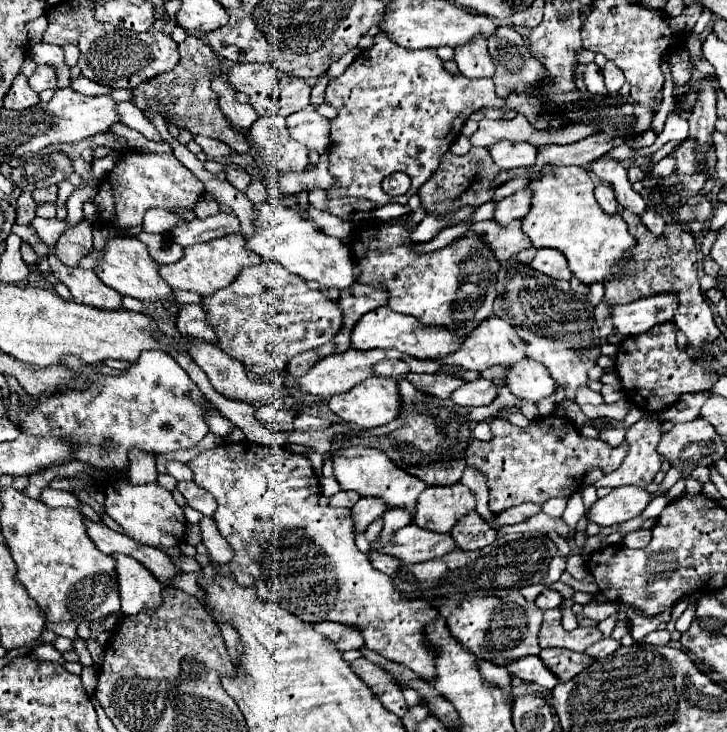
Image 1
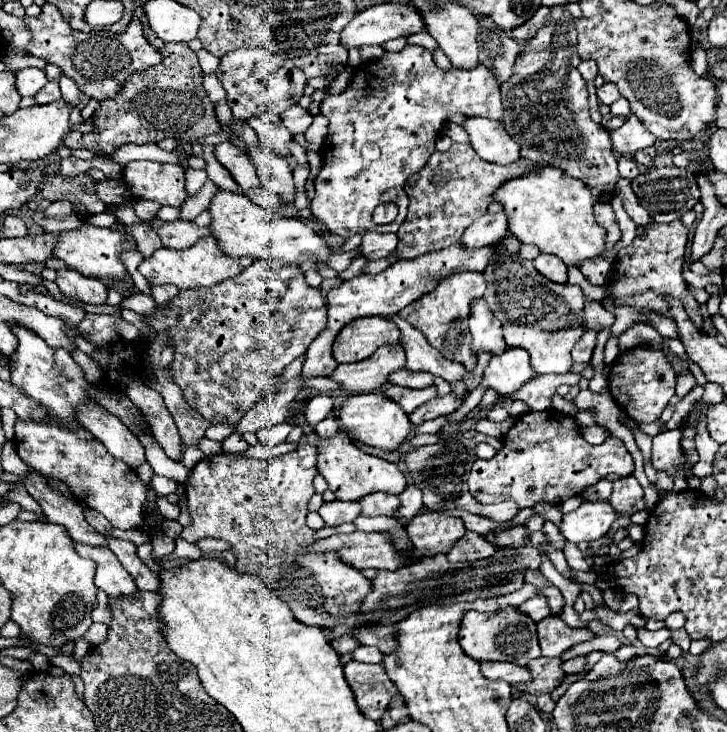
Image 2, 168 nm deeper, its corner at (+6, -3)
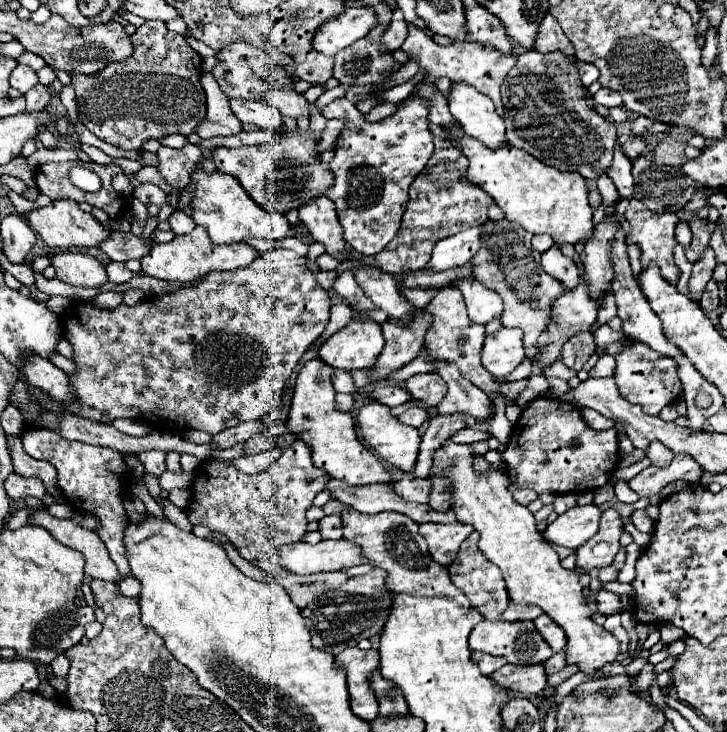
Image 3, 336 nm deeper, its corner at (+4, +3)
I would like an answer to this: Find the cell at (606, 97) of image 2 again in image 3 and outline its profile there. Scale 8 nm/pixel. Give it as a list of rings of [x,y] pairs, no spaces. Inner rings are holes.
[[[600,89],[596,95],[594,95],[594,103],[596,105],[604,105],[604,107],[620,107],[622,105],[622,97],[620,93],[614,93],[612,89]]]

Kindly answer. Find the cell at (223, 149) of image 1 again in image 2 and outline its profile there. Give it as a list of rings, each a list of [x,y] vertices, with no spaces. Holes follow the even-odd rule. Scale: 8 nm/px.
[[[218,143],[214,145],[214,157],[232,173],[236,183],[246,191],[248,187],[260,185],[260,177],[256,175],[256,169],[248,155],[236,147],[234,143]]]

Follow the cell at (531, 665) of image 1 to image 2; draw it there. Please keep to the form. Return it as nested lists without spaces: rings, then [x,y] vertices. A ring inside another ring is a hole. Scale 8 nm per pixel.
[[[484,661],[482,663],[482,675],[488,677],[488,679],[504,679],[510,685],[530,683],[528,667],[520,667],[516,663],[492,663],[492,661]]]

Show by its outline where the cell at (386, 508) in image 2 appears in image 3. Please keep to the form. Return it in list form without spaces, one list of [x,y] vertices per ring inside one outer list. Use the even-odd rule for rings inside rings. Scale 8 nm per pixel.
[[[404,475],[402,481],[394,483],[394,491],[396,491],[402,499],[406,499],[406,501],[428,503],[430,493],[432,493],[432,479],[430,479],[430,477]]]

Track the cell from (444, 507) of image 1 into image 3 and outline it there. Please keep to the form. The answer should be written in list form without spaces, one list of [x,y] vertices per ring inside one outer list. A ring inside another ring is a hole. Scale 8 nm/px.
[[[458,521],[448,525],[438,525],[438,523],[420,525],[420,533],[428,541],[428,551],[432,559],[442,567],[448,567],[456,559],[462,541],[468,539],[472,531],[474,531],[472,525]]]

